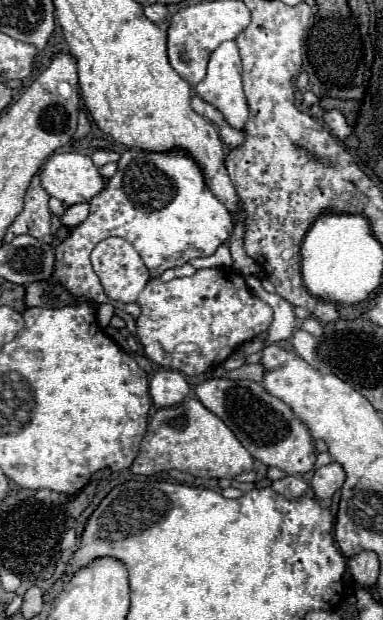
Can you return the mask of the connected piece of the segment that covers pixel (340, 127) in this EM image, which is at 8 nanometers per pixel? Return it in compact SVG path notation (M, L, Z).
M328 111L328 113L324 113L324 123L330 127L330 131L338 139L346 139L352 133L352 127L346 123L346 119L344 119L344 115L340 111Z

